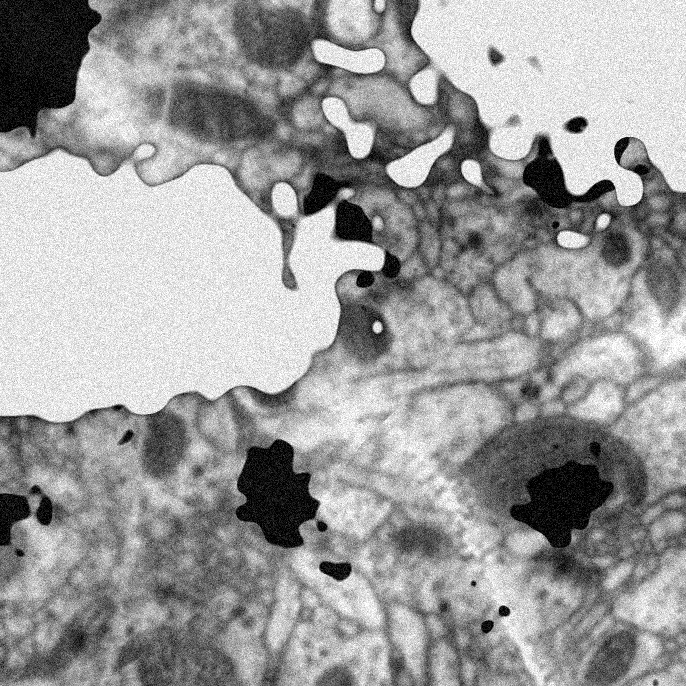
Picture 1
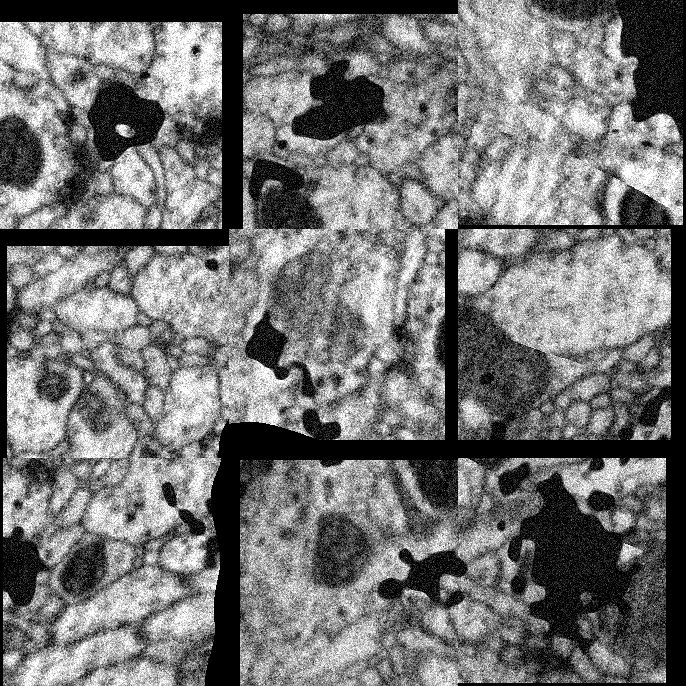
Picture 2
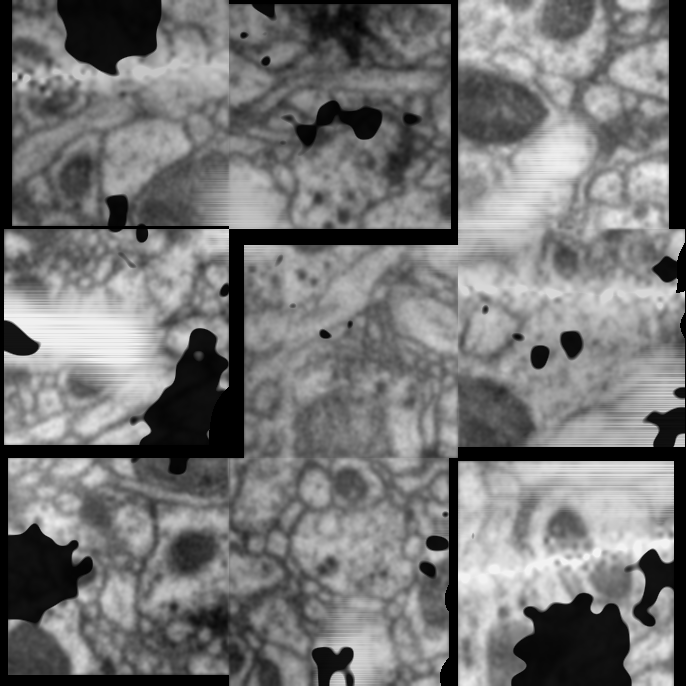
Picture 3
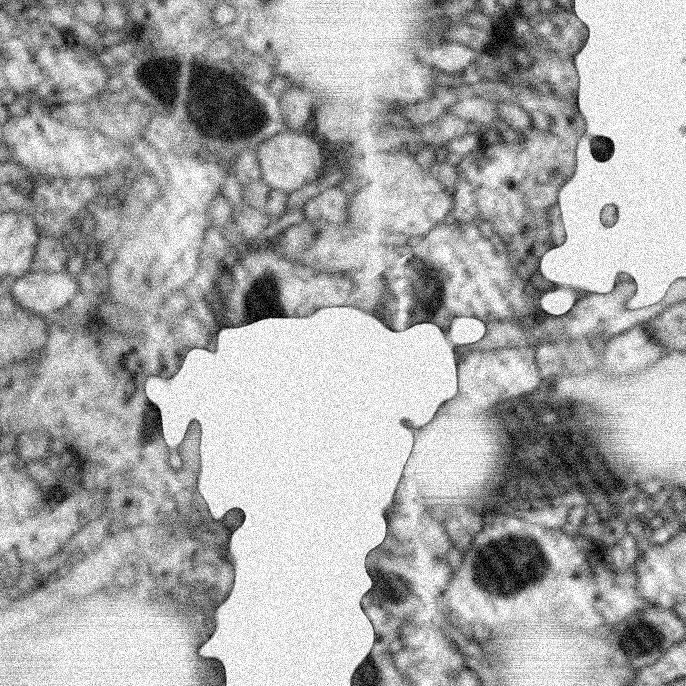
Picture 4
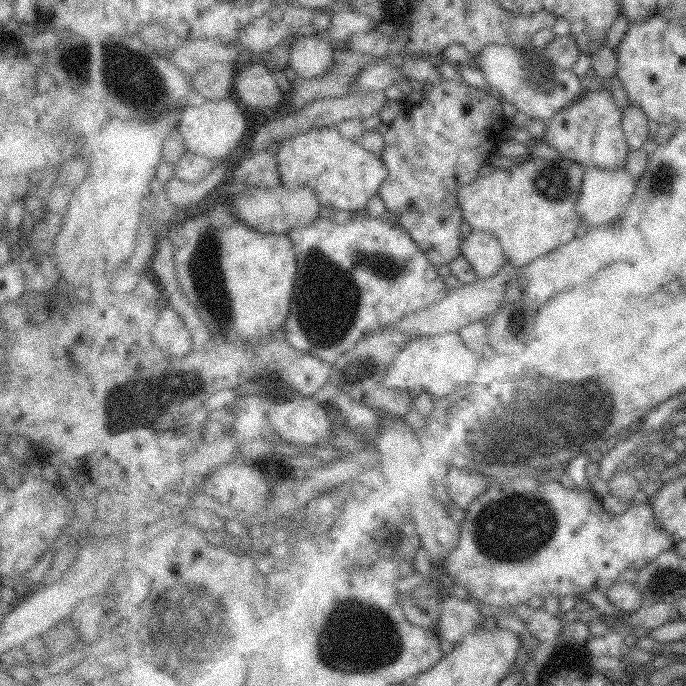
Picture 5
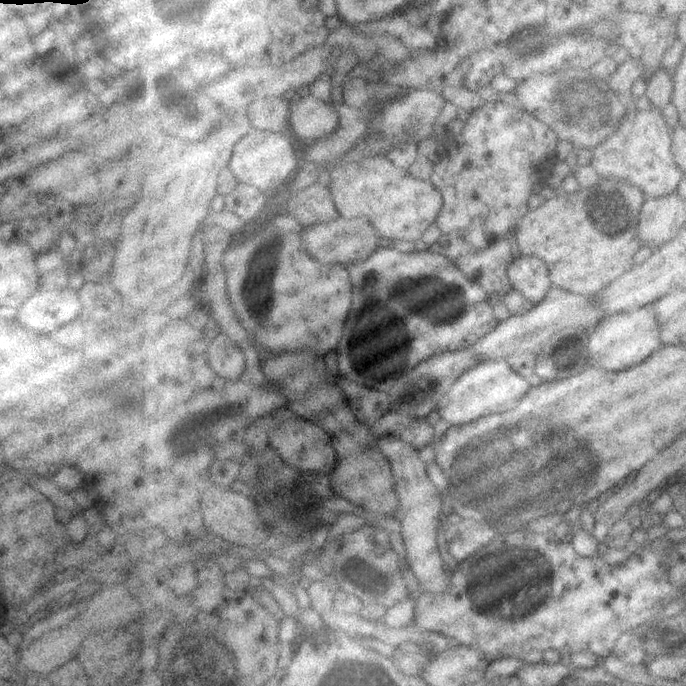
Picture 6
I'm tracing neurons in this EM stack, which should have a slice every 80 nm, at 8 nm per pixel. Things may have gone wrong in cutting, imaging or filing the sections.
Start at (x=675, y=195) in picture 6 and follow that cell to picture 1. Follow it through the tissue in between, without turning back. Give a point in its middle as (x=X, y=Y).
(x=664, y=313)

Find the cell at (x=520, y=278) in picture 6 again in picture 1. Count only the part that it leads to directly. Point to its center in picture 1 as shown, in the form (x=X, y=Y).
(x=561, y=317)

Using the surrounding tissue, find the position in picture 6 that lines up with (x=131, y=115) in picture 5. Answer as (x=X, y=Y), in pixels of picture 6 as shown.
(x=184, y=142)

